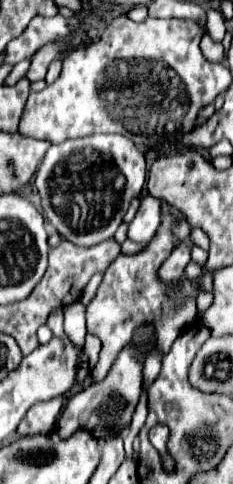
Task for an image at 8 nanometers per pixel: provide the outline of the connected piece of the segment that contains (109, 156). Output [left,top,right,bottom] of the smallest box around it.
[36,135,146,247]

